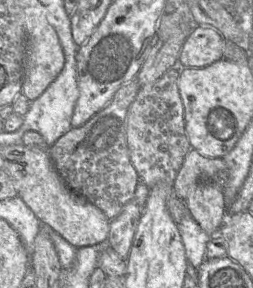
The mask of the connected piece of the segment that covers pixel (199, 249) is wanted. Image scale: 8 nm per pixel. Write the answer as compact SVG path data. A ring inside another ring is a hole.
M190 212L177 224L187 261L199 270L206 260L207 244L211 236L195 221Z

